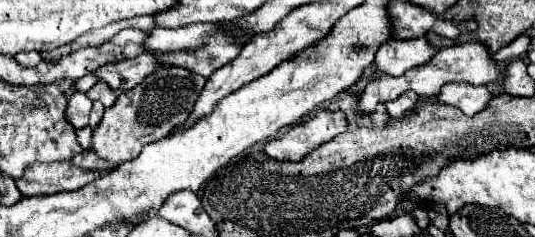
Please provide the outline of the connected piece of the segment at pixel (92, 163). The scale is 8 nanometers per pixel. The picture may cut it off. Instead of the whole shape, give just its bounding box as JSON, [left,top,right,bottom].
[72,151,116,171]

